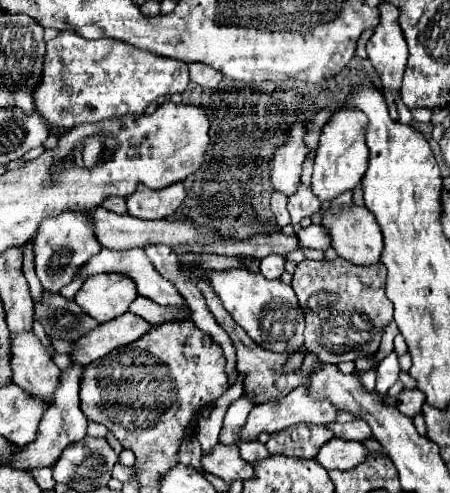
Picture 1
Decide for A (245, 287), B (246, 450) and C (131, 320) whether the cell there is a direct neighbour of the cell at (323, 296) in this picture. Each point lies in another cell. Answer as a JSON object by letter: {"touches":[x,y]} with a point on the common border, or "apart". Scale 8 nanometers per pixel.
{"A":{"touches":[302,311]},"B":"apart","C":"apart"}

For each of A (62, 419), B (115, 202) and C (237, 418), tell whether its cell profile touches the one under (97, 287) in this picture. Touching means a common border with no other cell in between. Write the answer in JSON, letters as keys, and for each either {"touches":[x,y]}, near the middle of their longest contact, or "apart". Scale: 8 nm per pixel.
{"A":"apart","B":"apart","C":"apart"}

